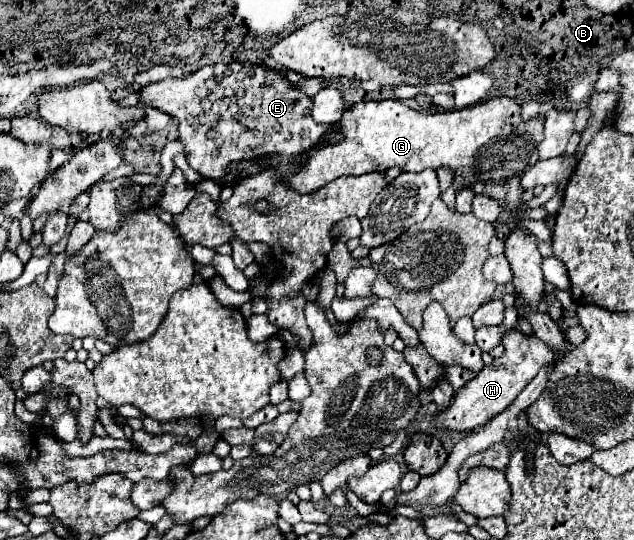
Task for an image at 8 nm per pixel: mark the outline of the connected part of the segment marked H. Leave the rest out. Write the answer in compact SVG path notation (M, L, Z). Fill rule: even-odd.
M518 327L502 335L502 345L504 345L502 357L494 359L472 381L468 381L462 389L456 391L452 405L436 417L438 427L454 431L474 431L476 427L488 423L494 415L504 411L544 365L552 365L558 359L558 353L552 347L548 347L536 335L524 335Z

